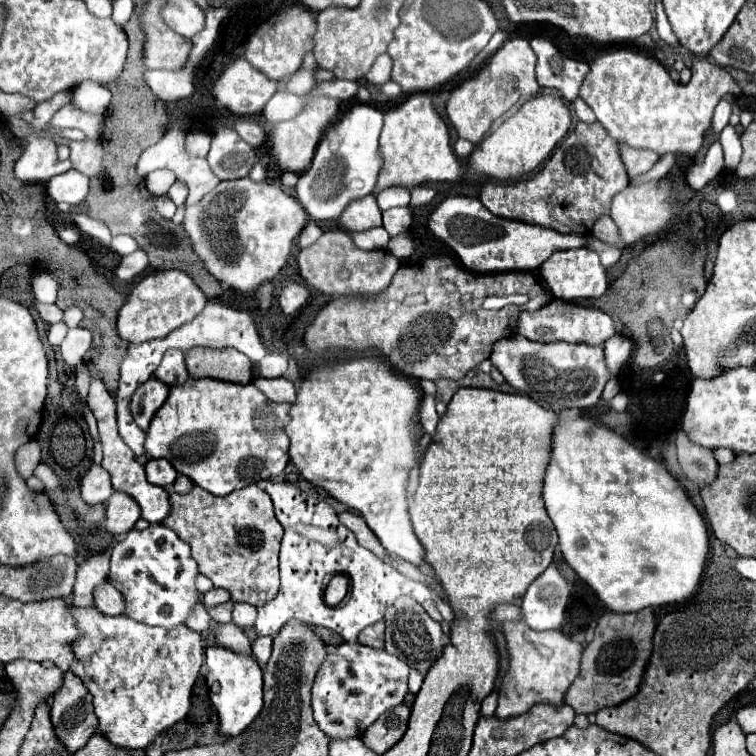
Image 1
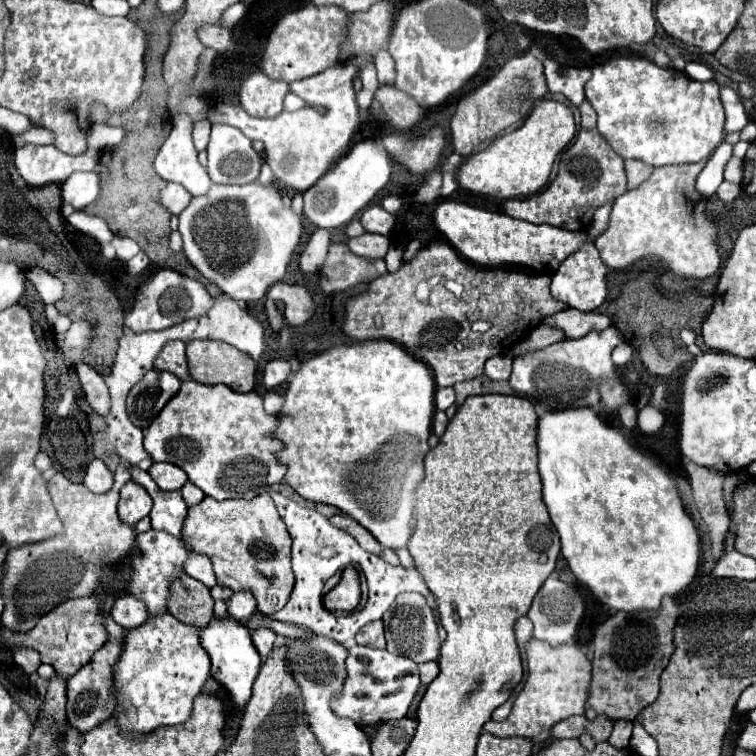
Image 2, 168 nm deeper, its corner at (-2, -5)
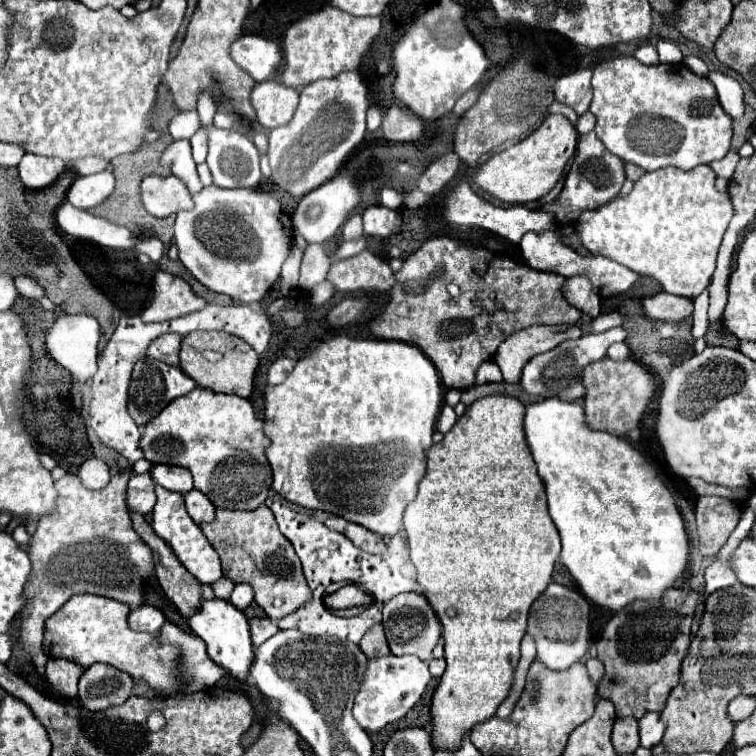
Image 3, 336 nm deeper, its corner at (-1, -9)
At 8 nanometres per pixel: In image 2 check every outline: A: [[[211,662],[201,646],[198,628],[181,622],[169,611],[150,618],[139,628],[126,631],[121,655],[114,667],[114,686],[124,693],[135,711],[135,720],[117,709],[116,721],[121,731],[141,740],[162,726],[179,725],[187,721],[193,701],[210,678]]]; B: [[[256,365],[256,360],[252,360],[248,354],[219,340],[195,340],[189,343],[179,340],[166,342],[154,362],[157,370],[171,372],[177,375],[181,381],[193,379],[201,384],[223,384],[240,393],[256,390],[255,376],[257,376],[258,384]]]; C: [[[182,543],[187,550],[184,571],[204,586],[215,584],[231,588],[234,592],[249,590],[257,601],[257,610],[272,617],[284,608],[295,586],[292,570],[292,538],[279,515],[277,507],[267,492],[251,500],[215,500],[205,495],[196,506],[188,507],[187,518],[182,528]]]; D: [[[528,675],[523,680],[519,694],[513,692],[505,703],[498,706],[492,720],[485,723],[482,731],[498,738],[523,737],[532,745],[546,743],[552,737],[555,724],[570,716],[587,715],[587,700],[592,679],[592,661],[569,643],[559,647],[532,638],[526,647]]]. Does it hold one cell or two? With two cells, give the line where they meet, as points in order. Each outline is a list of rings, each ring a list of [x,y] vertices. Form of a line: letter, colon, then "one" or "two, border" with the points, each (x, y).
A: one
B: two, border (186, 343), (185, 358), (190, 378)
C: two, border (183, 541), (196, 552), (204, 553), (210, 559), (217, 583)
D: two, border (518, 694), (508, 715), (502, 720), (492, 720)

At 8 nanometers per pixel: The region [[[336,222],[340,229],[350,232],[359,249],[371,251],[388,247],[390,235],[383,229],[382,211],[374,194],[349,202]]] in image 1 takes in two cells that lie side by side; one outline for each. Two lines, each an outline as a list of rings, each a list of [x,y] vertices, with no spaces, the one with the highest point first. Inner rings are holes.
[[[370,194],[349,202],[336,222],[350,234],[382,226],[382,211],[377,206],[376,196]]]
[[[379,226],[374,229],[368,229],[367,231],[353,233],[351,234],[351,238],[359,249],[371,251],[388,247],[390,235],[383,229],[383,226]]]

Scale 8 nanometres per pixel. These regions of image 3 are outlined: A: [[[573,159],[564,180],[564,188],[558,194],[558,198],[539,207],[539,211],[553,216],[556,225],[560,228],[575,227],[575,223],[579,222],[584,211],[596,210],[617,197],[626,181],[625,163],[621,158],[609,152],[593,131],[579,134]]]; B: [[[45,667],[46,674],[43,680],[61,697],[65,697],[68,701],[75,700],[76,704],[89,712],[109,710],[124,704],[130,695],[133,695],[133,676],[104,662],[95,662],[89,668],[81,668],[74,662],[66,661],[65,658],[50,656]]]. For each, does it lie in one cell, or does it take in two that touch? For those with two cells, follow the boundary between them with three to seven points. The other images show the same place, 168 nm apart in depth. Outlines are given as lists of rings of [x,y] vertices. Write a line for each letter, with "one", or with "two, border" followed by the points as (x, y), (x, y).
A: one
B: two, border (85, 668), (78, 678), (75, 700)

